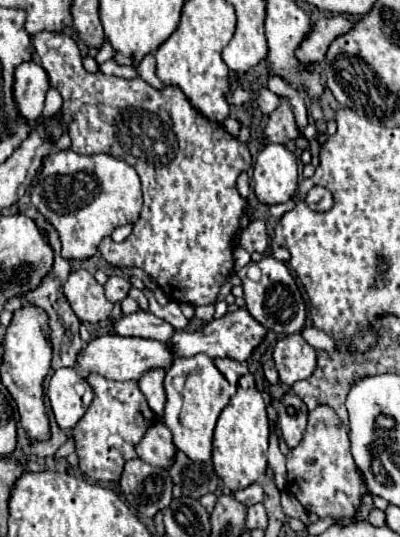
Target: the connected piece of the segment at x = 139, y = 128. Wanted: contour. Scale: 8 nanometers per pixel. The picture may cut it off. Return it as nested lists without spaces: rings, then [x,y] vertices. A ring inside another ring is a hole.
[[[42,31],[32,37],[32,43],[40,57],[40,65],[50,77],[50,87],[54,87],[62,95],[62,111],[54,121],[66,123],[72,137],[72,151],[82,155],[114,155],[132,165],[142,181],[144,207],[138,221],[134,223],[130,237],[122,243],[102,240],[98,247],[102,257],[114,267],[140,267],[160,285],[170,301],[192,305],[214,303],[220,285],[232,273],[232,237],[236,235],[238,219],[246,209],[246,201],[236,191],[236,177],[240,171],[246,171],[252,165],[248,147],[228,131],[224,131],[220,125],[210,123],[186,101],[184,93],[178,89],[166,87],[164,91],[158,91],[142,79],[108,77],[100,71],[86,73],[82,67],[78,43],[70,35]]]

